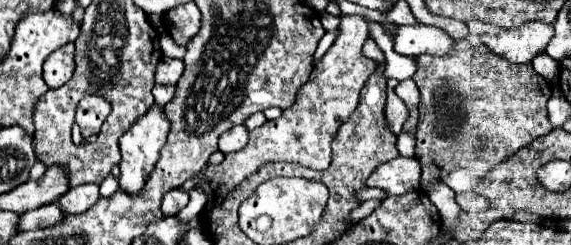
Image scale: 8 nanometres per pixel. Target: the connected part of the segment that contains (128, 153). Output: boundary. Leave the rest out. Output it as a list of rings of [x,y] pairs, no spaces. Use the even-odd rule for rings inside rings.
[[[154,105],[144,117],[140,117],[122,137],[120,137],[120,153],[122,153],[122,161],[120,161],[120,189],[128,195],[140,195],[140,191],[144,189],[144,183],[148,181],[148,175],[154,171],[158,157],[160,157],[160,149],[166,143],[166,135],[170,131],[170,121],[166,119],[164,111],[160,111],[158,105]]]

